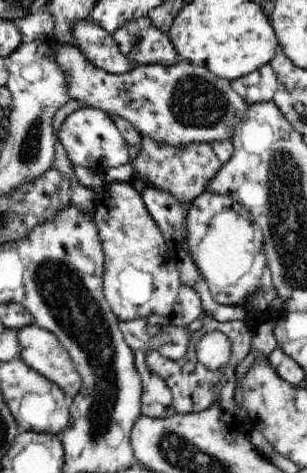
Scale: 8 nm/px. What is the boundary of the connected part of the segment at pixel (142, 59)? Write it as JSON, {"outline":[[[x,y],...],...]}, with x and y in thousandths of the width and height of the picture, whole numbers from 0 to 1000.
{"outline":[[[472,36],[417,44],[407,55],[365,70],[388,106],[443,137],[586,133],[547,68],[511,61],[495,40]]]}

